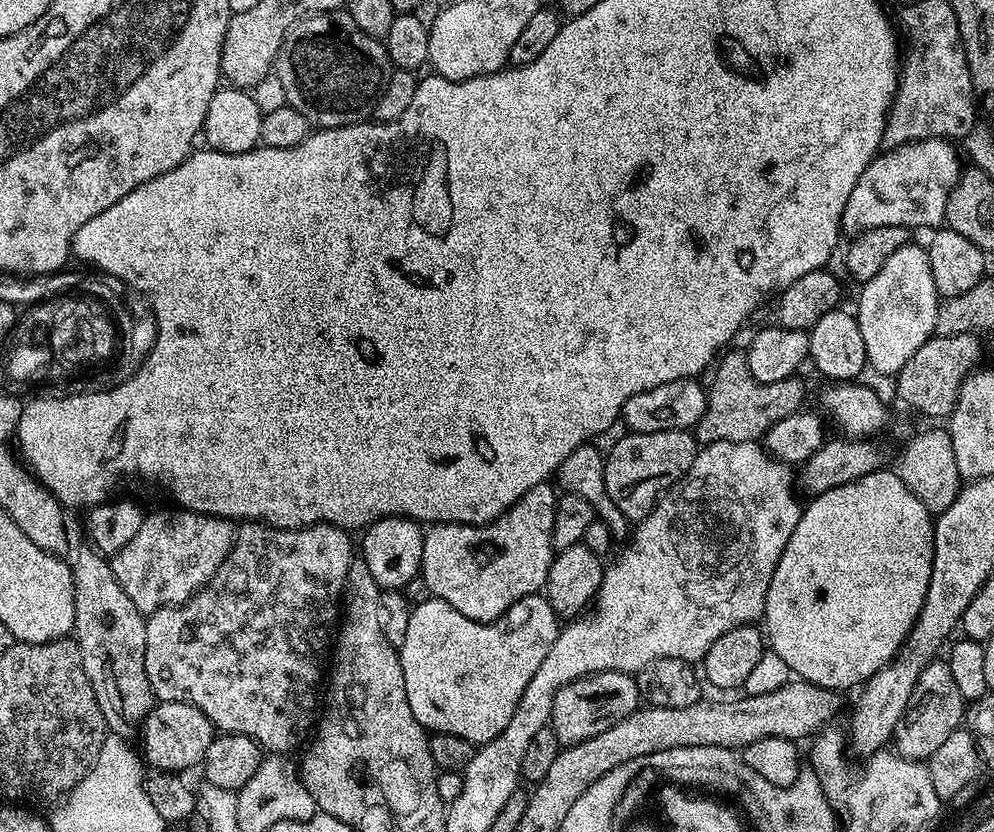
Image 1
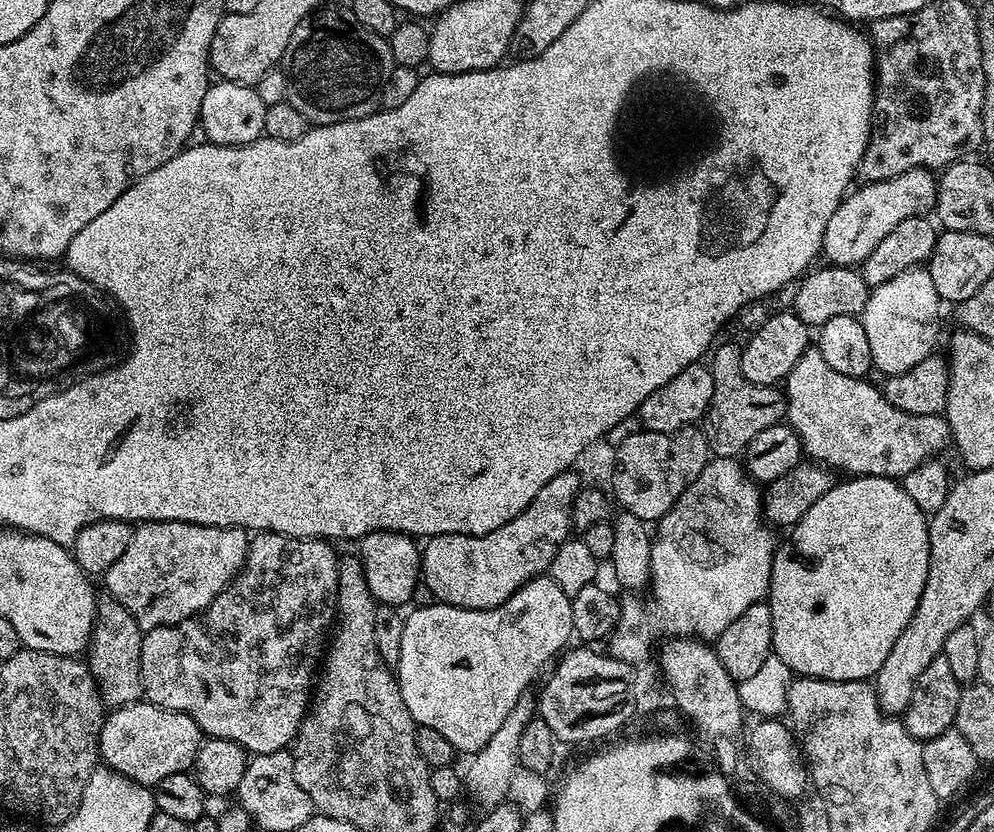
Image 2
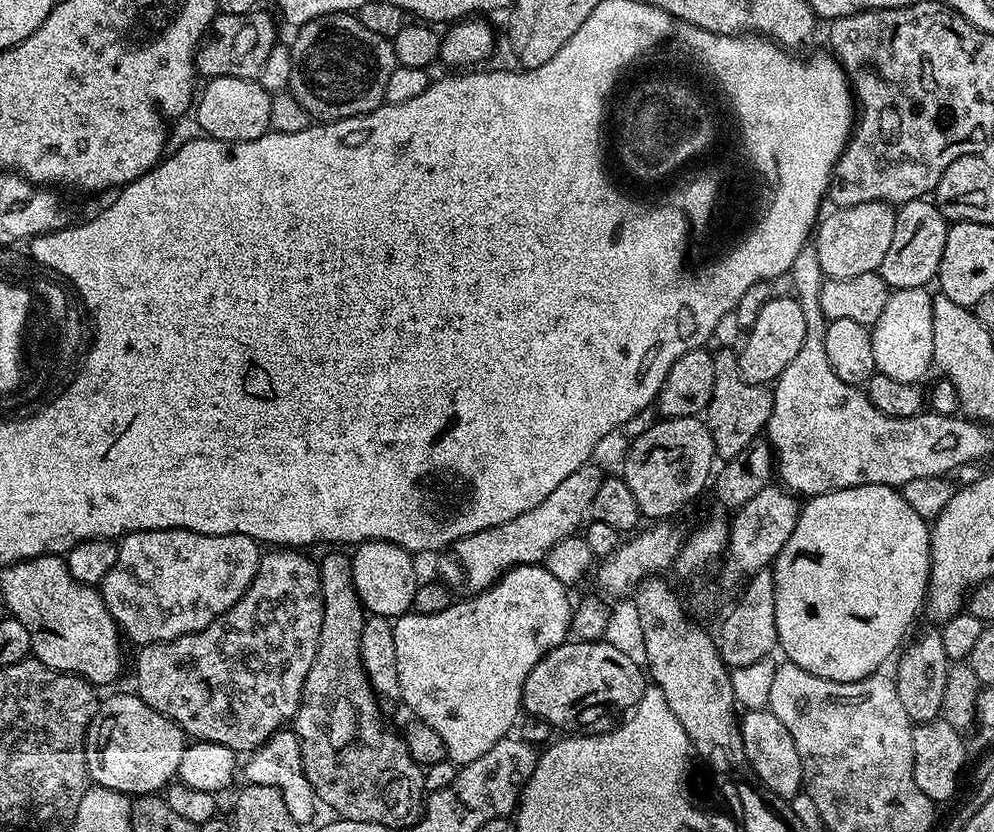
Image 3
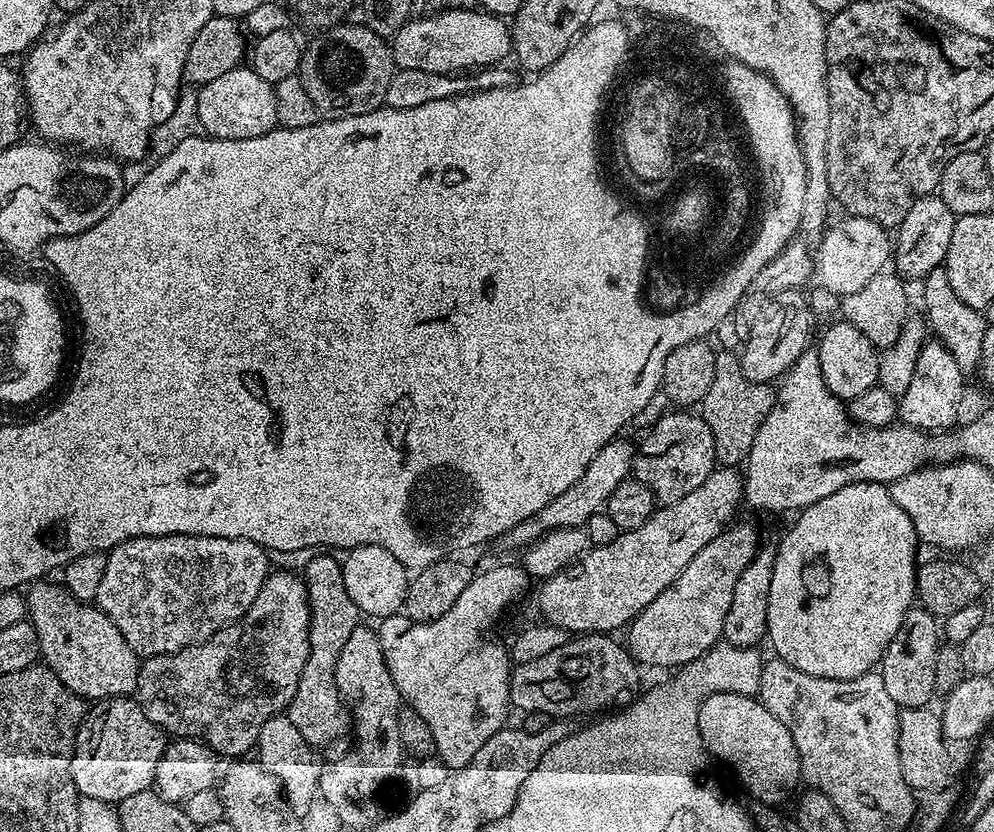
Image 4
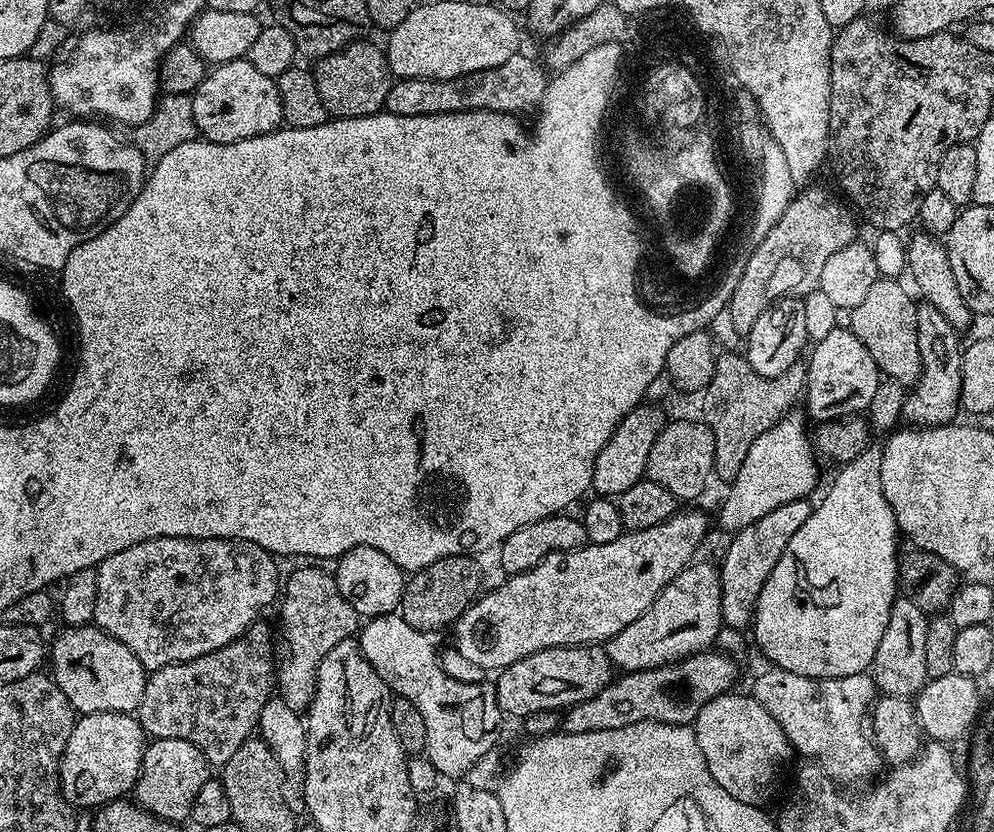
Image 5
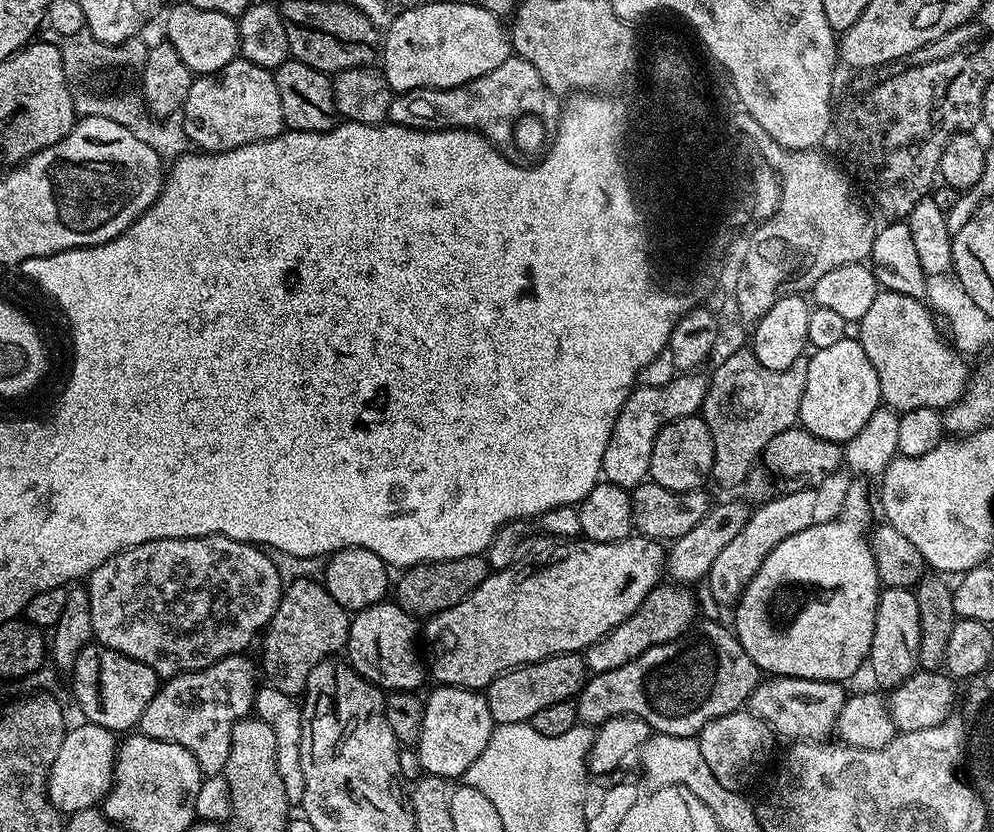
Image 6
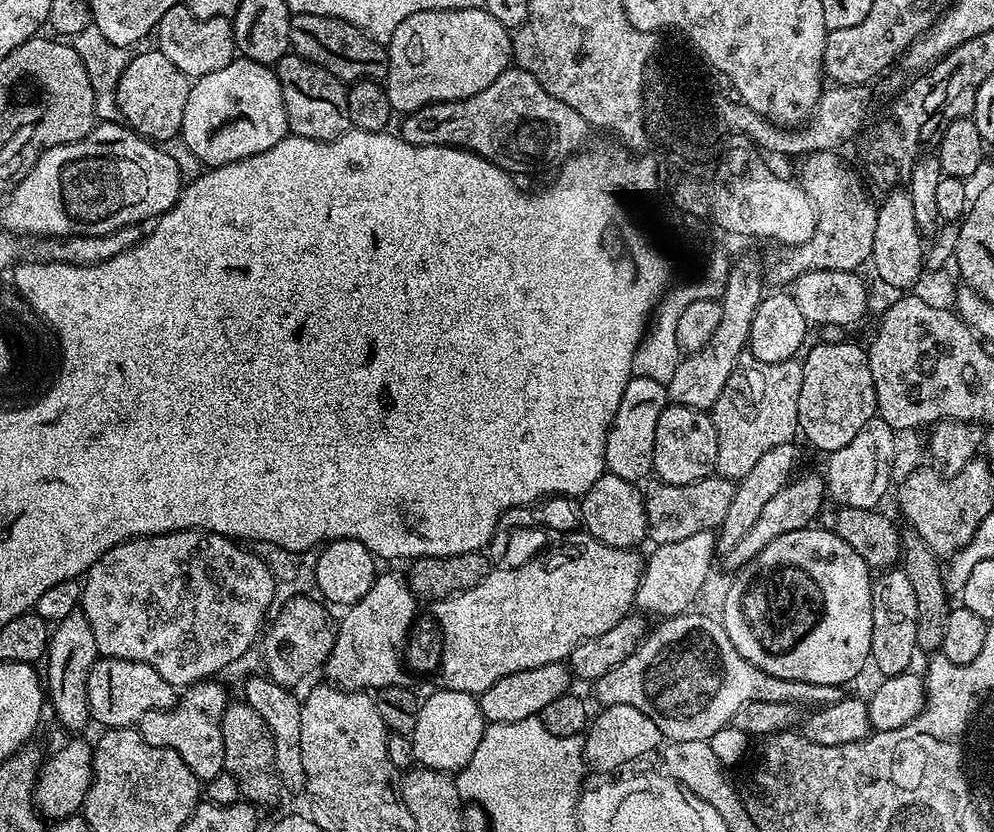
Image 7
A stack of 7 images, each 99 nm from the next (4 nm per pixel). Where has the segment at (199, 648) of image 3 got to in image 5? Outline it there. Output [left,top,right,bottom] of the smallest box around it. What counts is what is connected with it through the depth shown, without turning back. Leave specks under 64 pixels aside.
[138,622,278,766]

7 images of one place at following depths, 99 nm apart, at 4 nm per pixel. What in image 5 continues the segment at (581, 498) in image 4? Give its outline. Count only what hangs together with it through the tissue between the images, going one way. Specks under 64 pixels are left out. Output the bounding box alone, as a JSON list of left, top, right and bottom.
[591,402,666,498]

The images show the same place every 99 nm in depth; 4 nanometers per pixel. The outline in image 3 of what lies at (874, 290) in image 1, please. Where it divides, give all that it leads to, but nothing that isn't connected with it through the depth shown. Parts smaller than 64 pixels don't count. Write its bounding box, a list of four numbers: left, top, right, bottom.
[871,287,934,384]

